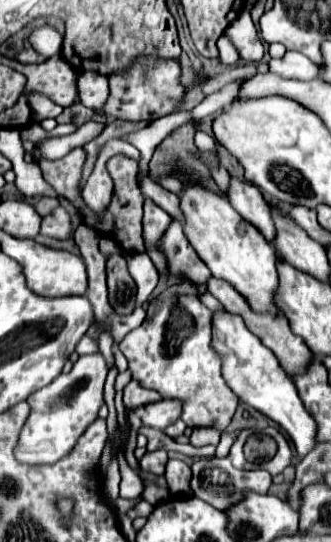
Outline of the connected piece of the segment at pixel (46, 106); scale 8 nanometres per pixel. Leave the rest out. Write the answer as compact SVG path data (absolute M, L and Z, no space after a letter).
M25 92L25 98L29 98L29 106L33 106L33 122L41 122L45 118L57 118L63 112L63 108L45 98L45 94Z

